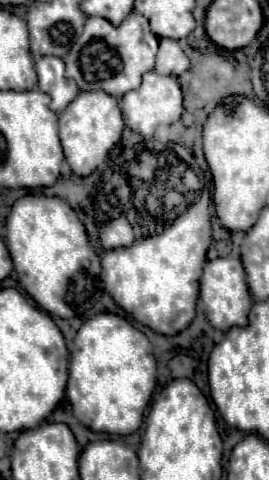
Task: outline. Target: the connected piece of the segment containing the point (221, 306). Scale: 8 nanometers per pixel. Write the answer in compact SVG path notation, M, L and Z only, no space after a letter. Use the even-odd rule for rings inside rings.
M220 257L220 259L208 261L204 265L204 273L200 279L200 299L206 307L206 319L214 329L228 331L234 325L244 327L248 323L248 311L250 311L252 299L250 299L250 291L246 285L246 275L240 259Z

